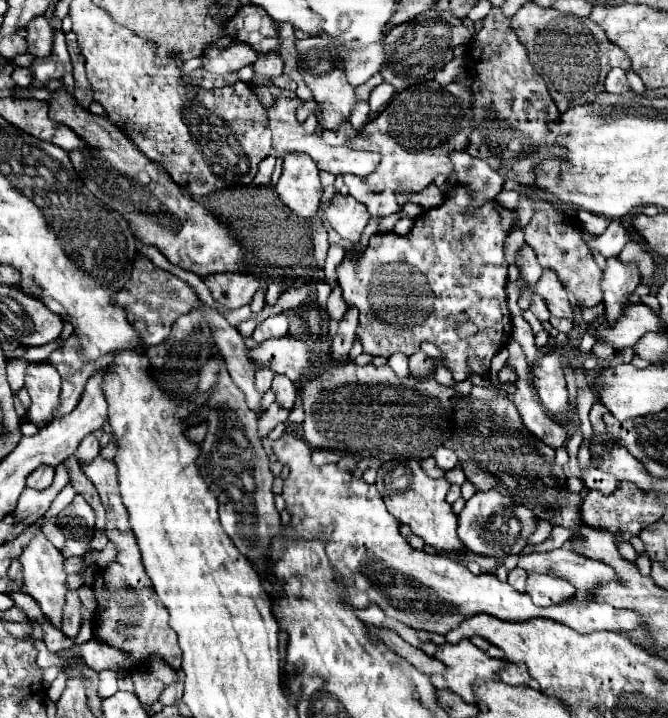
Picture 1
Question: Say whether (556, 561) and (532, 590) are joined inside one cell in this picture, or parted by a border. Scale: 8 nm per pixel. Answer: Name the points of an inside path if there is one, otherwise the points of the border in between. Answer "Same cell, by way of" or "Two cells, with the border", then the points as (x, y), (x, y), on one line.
Two cells, with the border (529, 573), (537, 572), (542, 574), (553, 574), (555, 577), (563, 578), (563, 581), (568, 581), (572, 586), (574, 586), (578, 594)

